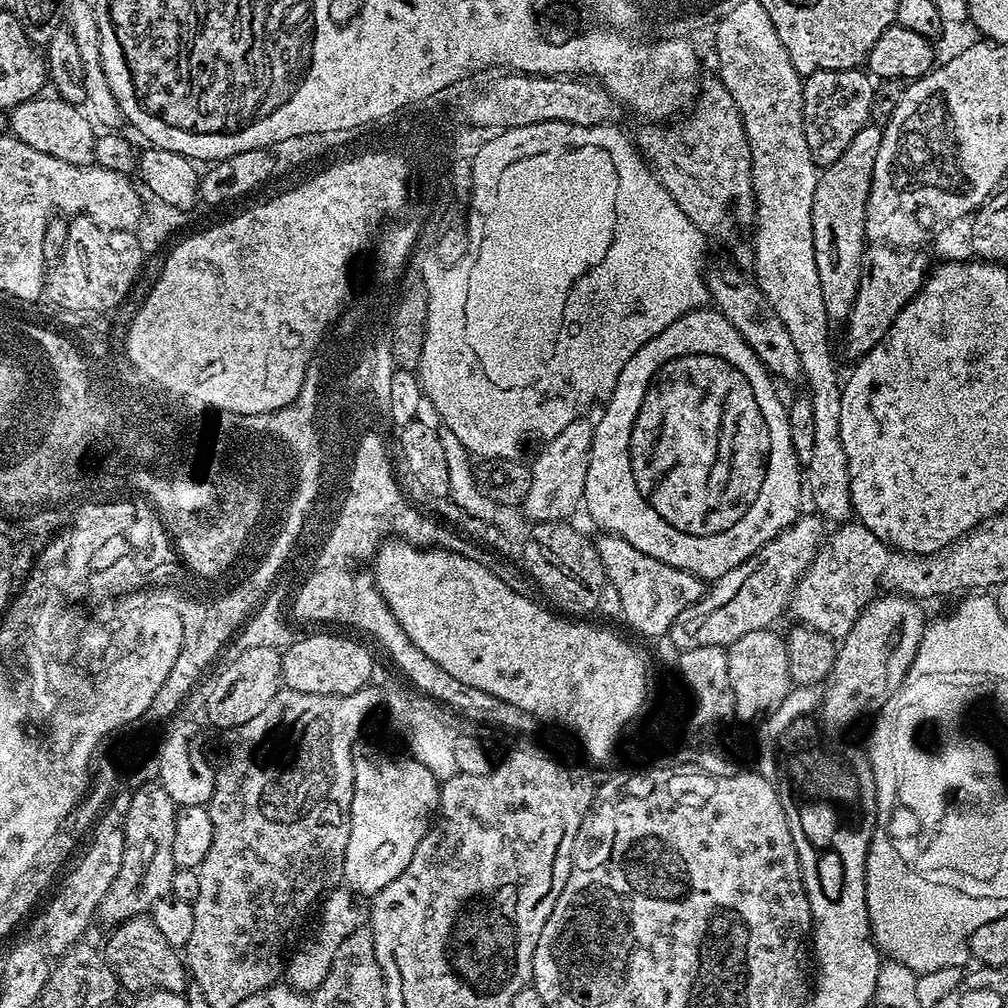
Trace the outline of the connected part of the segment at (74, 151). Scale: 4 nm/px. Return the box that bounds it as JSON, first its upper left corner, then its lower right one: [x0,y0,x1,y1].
[11,98,98,168]

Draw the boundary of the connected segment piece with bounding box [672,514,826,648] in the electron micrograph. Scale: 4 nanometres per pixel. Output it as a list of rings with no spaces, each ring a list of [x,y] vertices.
[[[801,514],[790,527],[784,528],[774,539],[766,542],[746,562],[726,570],[718,579],[711,581],[704,597],[694,602],[672,624],[672,632],[678,634],[689,648],[703,644],[727,646],[738,642],[742,634],[754,630],[772,628],[780,615],[792,603],[792,592],[806,574],[816,557],[816,551],[826,539],[825,521],[819,515]]]

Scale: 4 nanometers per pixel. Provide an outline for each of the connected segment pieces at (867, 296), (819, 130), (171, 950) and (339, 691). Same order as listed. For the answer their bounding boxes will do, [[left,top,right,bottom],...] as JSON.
[[844,244,926,358],[803,68,874,166],[102,915,190,994],[280,636,372,696]]

